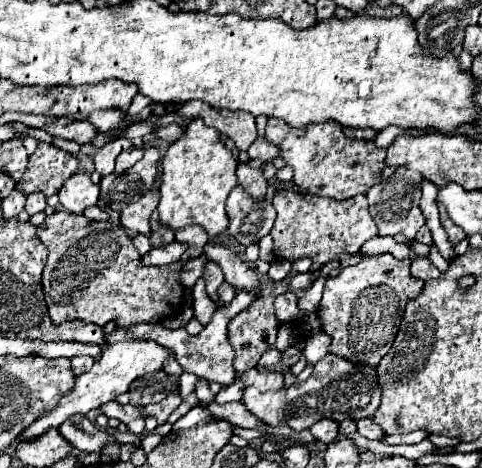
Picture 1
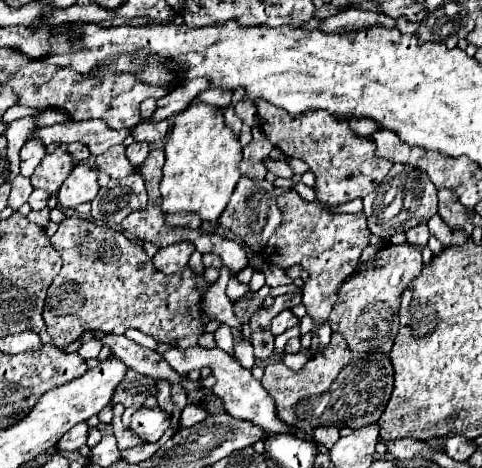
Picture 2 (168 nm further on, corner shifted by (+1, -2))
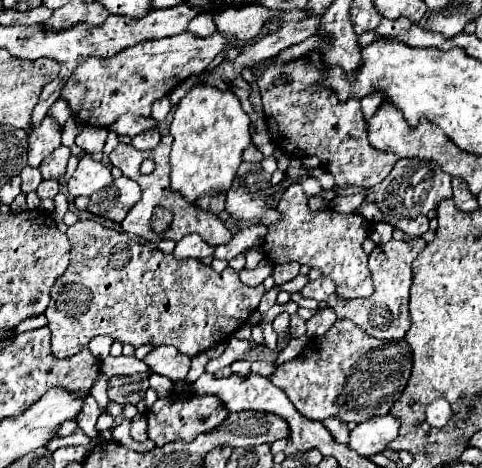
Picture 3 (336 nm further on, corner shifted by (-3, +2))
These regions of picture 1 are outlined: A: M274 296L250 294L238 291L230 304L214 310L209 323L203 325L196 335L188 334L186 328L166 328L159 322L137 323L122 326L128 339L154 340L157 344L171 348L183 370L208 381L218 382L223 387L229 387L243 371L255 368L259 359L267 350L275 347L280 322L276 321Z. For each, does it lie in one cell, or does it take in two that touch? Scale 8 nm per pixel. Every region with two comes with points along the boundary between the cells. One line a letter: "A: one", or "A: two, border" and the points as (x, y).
A: two, border (256, 297), (226, 326), (226, 339), (234, 351), (233, 367), (238, 375)

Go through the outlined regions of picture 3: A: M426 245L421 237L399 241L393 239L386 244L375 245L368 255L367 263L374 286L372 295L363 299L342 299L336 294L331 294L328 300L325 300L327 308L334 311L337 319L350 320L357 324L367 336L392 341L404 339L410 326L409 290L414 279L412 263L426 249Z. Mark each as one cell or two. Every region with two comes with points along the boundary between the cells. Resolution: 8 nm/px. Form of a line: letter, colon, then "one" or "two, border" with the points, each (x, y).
A: one

